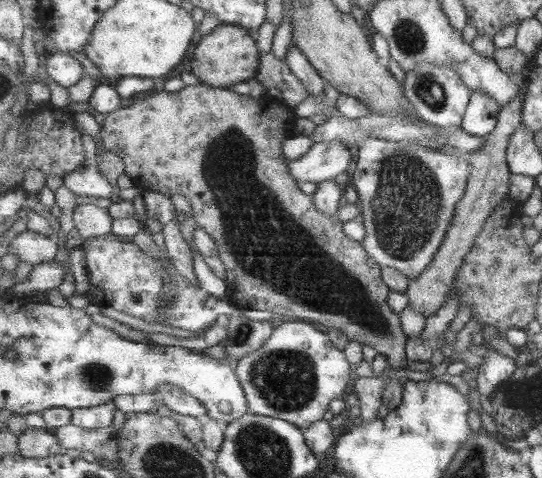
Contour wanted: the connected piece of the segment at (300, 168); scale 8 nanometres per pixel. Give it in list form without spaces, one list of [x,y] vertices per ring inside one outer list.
[[[341,140],[331,143],[315,142],[314,146],[298,160],[289,162],[290,175],[298,182],[320,184],[334,181],[334,178],[348,170],[352,154]]]

